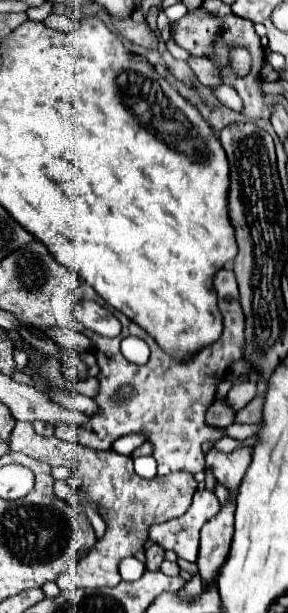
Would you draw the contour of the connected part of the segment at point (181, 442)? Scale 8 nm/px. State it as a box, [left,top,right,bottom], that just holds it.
[55,268,245,476]

